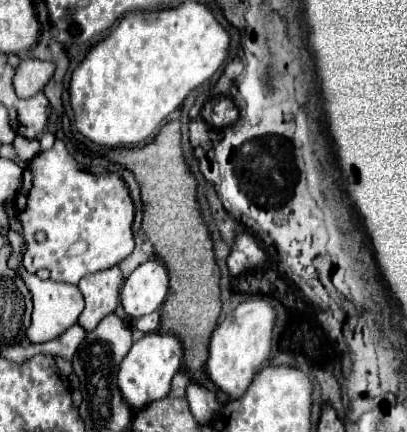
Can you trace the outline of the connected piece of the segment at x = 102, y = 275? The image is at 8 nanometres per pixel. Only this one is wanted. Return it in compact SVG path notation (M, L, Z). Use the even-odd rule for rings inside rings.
M113 266L103 272L93 272L79 282L79 290L85 298L85 308L77 320L85 330L95 330L95 326L107 316L113 314L119 302L119 288L123 286L123 274L119 266Z

